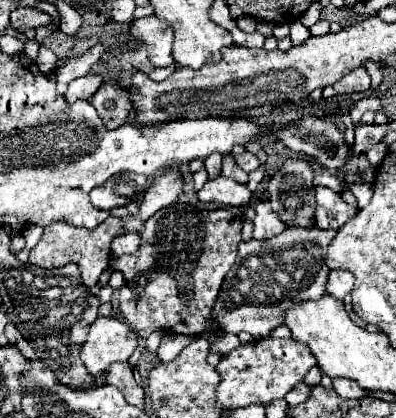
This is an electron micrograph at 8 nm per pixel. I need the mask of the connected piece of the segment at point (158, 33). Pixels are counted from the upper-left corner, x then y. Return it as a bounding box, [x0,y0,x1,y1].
[129,17,175,67]

